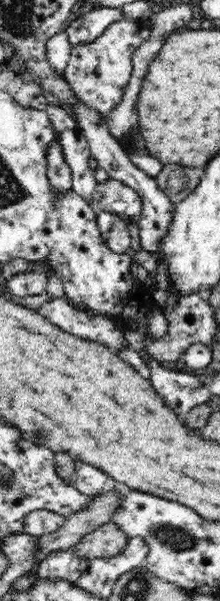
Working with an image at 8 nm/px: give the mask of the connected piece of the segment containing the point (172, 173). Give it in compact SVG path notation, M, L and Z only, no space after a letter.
M167 164L155 180L165 197L176 204L198 188L204 170L204 167L191 168L181 164Z

